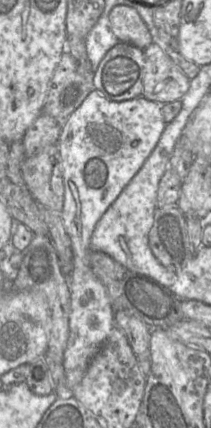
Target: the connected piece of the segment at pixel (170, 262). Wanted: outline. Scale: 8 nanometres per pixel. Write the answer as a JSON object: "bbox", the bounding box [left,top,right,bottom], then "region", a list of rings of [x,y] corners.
{"bbox":[149,203,194,271],"region":[[[177,203],[156,208],[149,232],[149,246],[156,259],[172,271],[179,271],[194,255],[186,216]]]}

